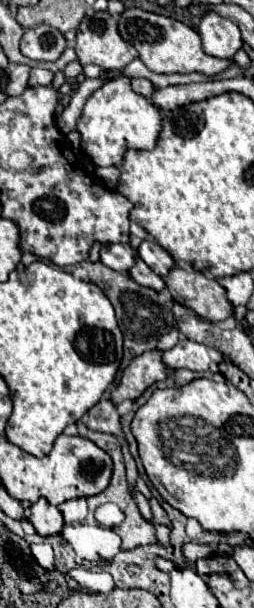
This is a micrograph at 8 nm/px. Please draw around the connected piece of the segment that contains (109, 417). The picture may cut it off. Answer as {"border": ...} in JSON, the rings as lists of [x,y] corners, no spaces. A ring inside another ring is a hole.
{"border":[[[102,399],[98,401],[86,417],[86,425],[94,431],[104,431],[104,433],[112,433],[116,437],[124,437],[122,433],[122,423],[120,423],[120,415],[116,411],[116,405],[110,399]]]}

